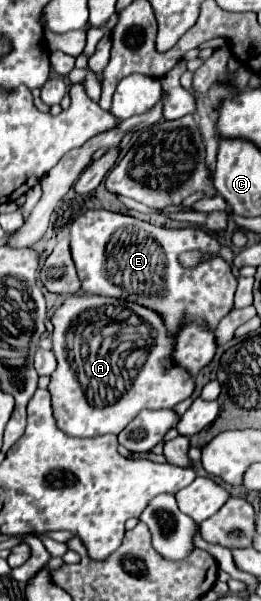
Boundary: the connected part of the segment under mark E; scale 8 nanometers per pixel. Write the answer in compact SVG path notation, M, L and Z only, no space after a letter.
M87 210L81 214L71 228L71 254L77 266L77 274L83 284L85 294L101 294L101 296L113 296L113 298L123 298L129 302L143 304L155 312L159 312L167 324L167 328L177 334L181 324L193 322L199 318L205 318L209 328L217 328L219 320L229 314L233 308L233 294L237 288L237 280L231 272L231 266L215 254L215 258L199 264L197 268L183 268L179 264L179 254L187 250L203 250L203 252L219 252L221 244L217 238L207 234L201 228L179 228L179 230L169 230L169 228L159 228L153 224L147 224L143 220L109 212L109 210Z

